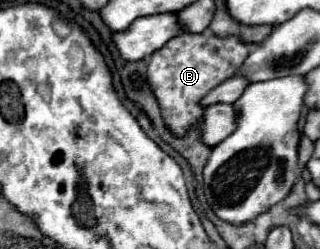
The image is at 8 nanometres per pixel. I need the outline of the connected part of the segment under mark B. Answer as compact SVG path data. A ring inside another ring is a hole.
M203 31L177 35L151 55L151 61L147 65L147 81L161 105L165 125L173 131L173 135L183 137L193 121L201 121L203 107L199 107L199 99L229 79L245 61L247 51L247 45L237 37L221 39L209 31Z

